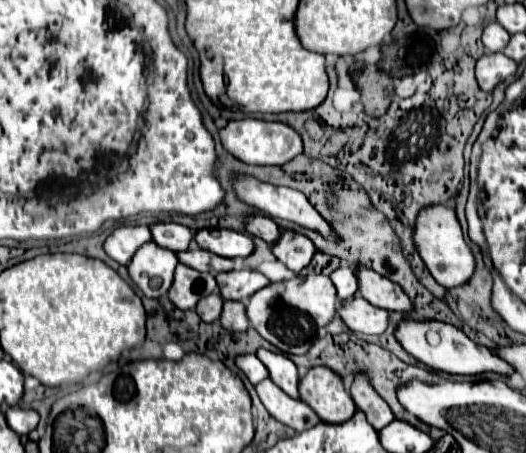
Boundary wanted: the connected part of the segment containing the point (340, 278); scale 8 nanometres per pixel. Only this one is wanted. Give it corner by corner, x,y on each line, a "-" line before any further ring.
341,265
337,271
333,271
331,281
333,281
333,285
337,289
337,297
341,301
351,299
355,295
355,291
359,289
359,279
357,279
355,271
351,267
347,267
347,265

